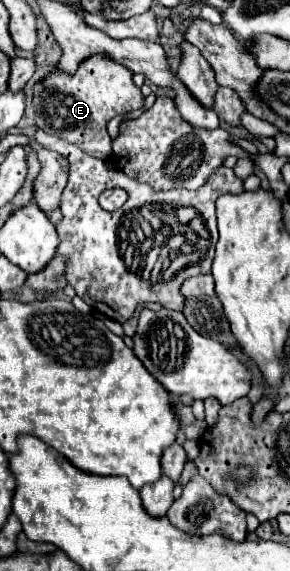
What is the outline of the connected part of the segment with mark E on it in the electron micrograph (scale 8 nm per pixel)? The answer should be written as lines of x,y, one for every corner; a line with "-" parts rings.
92,54
82,60
74,74
62,72
54,66
48,76
32,86
30,102
36,112
36,126
46,134
58,136
66,142
72,142
82,152
106,160
110,156
110,136
108,136
108,122
130,110
138,110
142,106
142,92
132,82
132,72
126,66
118,64
106,54

